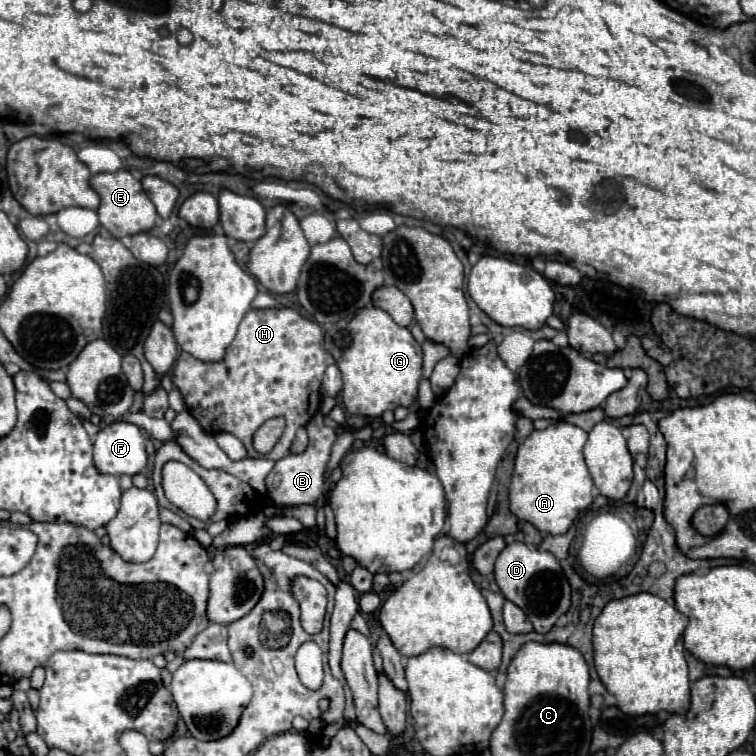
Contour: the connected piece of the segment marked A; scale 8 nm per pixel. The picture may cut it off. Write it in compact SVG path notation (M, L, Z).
M554 423L544 431L532 431L516 453L516 467L508 489L509 509L532 523L538 531L562 535L568 531L580 511L592 503L592 477L584 461L584 443L588 433L570 423Z

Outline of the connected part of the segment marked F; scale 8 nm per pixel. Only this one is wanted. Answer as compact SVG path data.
M110 423L102 427L94 441L94 465L104 475L138 475L146 467L148 455L142 433L130 423Z

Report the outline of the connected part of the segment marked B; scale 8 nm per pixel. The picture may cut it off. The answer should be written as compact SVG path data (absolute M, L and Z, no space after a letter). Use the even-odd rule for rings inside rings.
M316 413L316 417L312 417L312 421L306 425L310 443L308 449L300 455L288 455L280 461L276 461L272 473L268 473L266 477L266 489L268 489L268 499L276 505L276 507L296 507L296 505L314 505L322 493L324 493L324 469L326 463L330 459L330 447L336 439L334 429L324 425L324 415Z

